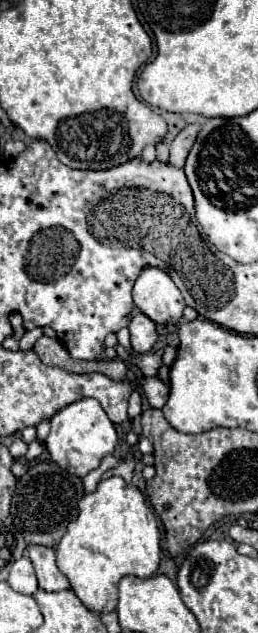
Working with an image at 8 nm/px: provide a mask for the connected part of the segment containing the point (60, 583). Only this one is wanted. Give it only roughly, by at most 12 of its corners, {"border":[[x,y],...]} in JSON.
{"border":[[29,547],[39,589],[65,591],[69,579],[57,569],[55,551]]}

